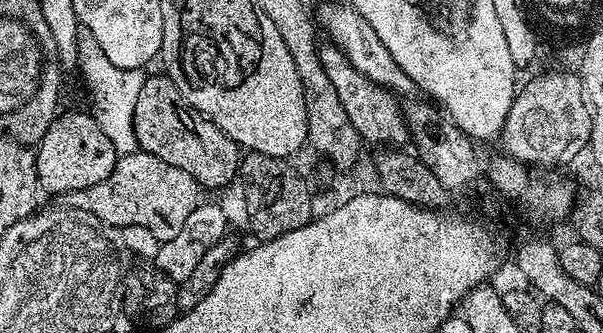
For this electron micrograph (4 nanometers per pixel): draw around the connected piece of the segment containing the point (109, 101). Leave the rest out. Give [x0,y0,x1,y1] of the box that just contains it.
[77,35,144,153]

